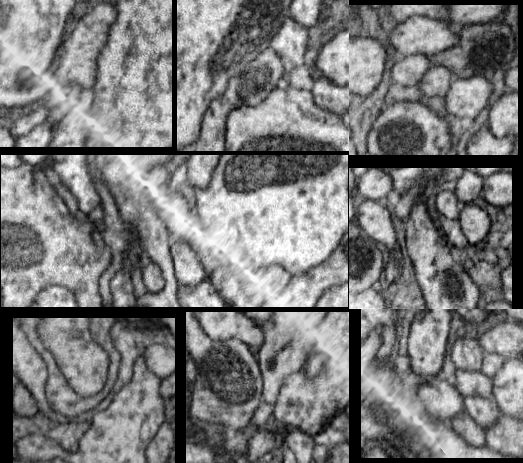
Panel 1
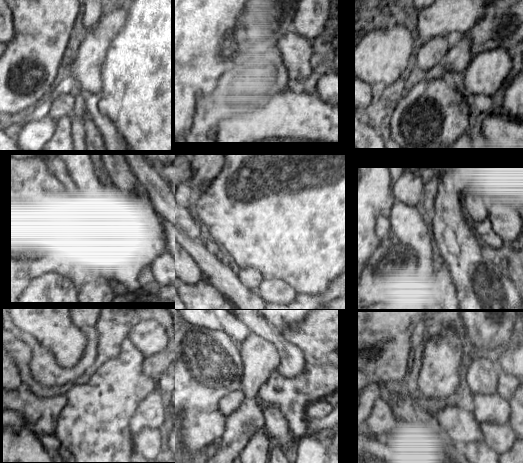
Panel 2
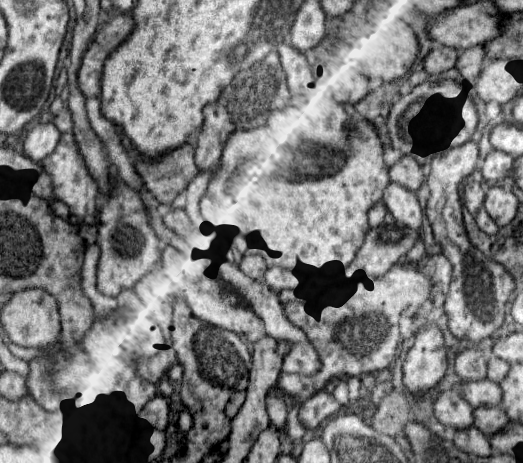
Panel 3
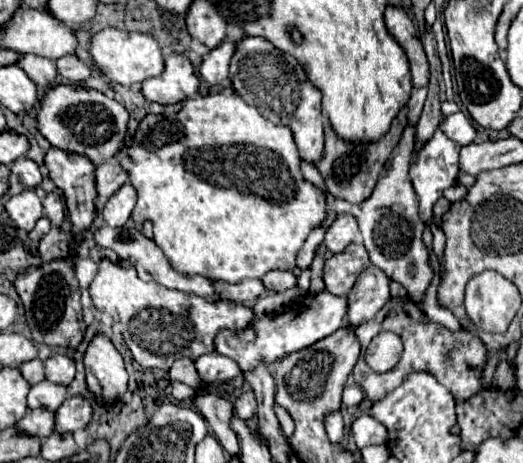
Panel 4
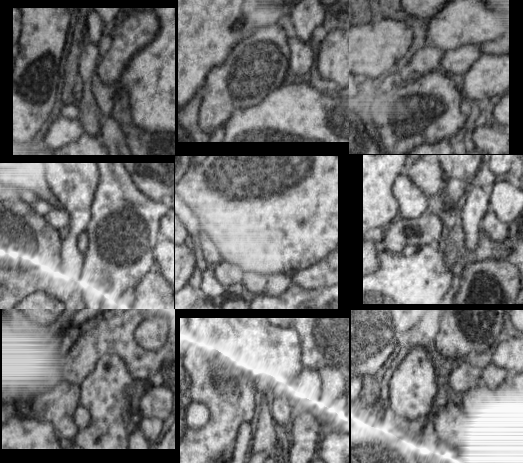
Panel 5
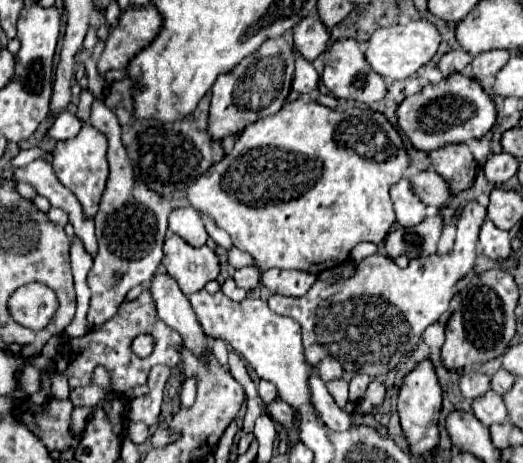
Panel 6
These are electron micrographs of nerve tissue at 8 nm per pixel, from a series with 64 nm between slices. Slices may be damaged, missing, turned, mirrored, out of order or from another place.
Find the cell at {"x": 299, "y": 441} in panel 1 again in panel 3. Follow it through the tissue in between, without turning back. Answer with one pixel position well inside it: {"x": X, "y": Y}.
{"x": 277, "y": 409}

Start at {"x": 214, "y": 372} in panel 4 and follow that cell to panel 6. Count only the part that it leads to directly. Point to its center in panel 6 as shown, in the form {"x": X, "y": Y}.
{"x": 329, "y": 412}

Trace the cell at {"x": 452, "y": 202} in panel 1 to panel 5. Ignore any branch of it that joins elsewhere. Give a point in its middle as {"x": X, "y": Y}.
{"x": 474, "y": 210}

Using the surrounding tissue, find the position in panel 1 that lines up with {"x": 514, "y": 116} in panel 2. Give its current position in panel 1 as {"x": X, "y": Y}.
{"x": 504, "y": 134}

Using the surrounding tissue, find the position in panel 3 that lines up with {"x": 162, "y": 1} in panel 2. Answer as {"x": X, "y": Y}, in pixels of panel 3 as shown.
{"x": 161, "y": 10}

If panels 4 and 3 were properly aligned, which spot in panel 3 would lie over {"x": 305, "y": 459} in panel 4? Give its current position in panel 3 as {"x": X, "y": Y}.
{"x": 215, "y": 441}

